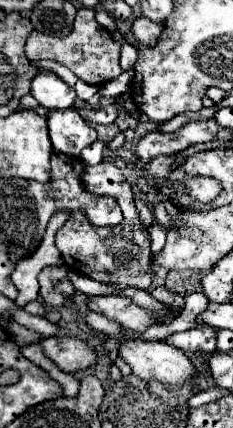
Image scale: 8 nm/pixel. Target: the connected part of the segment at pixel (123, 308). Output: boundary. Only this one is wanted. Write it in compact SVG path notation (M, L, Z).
M89 297L87 307L111 321L117 321L125 327L125 331L131 333L143 333L149 325L153 323L161 323L159 317L155 317L155 313L133 305L131 301L123 299L123 297Z

